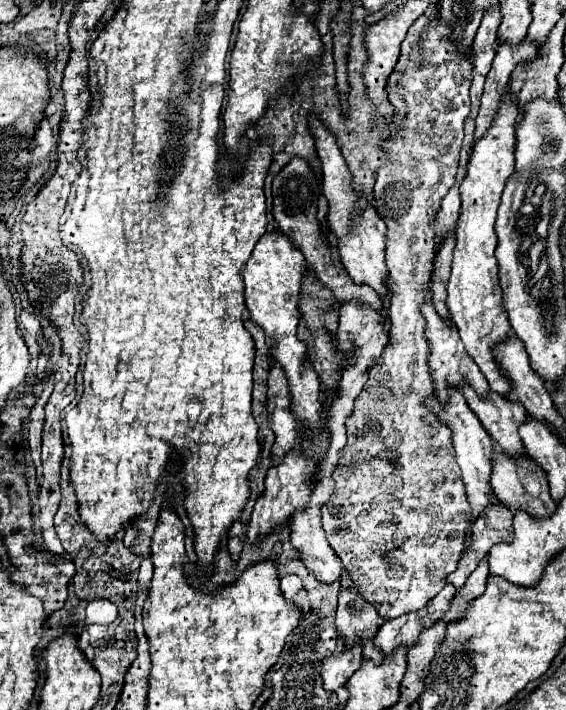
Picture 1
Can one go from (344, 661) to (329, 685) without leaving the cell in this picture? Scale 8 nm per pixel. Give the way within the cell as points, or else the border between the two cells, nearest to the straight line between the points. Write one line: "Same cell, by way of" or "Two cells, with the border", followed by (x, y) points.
Same cell, by way of (330, 677)

